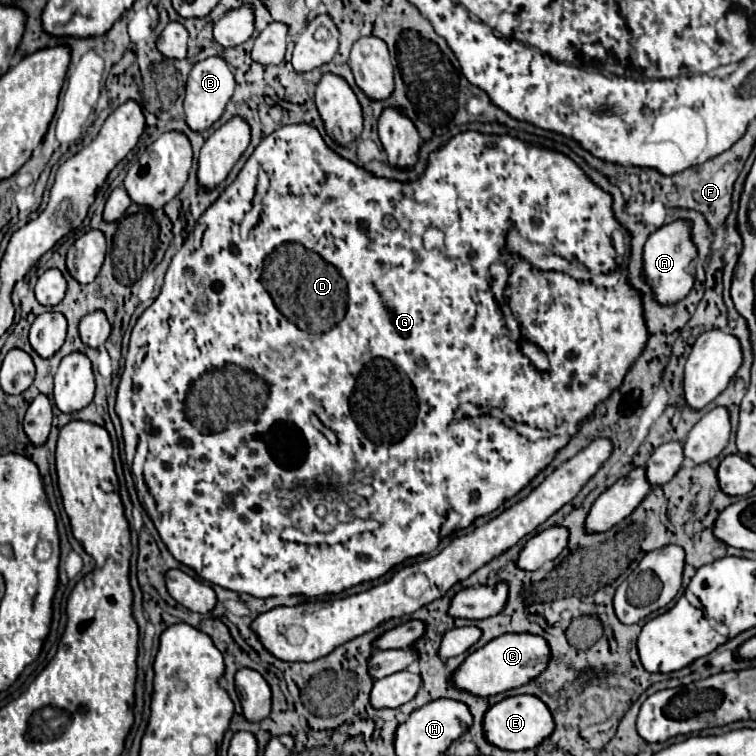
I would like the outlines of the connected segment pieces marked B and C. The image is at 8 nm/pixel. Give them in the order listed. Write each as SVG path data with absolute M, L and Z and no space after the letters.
M209 57L199 61L187 79L187 95L185 95L185 123L189 125L191 131L201 133L209 129L213 123L221 119L225 113L225 107L233 95L235 89L235 79L229 69L229 65L221 57Z
M507 633L469 653L467 659L459 665L459 669L455 669L455 673L451 675L451 683L457 689L463 689L477 697L497 695L529 683L547 667L547 663L549 647L545 639L529 633Z

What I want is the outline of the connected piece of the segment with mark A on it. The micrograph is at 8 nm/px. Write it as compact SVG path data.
M675 221L669 225L663 225L655 233L649 235L645 247L643 247L643 279L653 289L653 299L659 305L675 305L681 301L693 287L693 277L687 275L687 265L691 259L697 257L697 249L689 239L689 223L687 221Z

